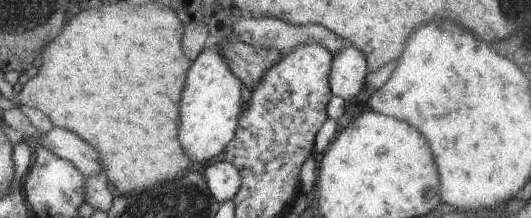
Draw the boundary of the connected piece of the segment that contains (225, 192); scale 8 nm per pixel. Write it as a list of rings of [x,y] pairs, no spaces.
[[[217,158],[201,169],[211,194],[222,202],[233,200],[242,186],[242,175],[235,164]]]

